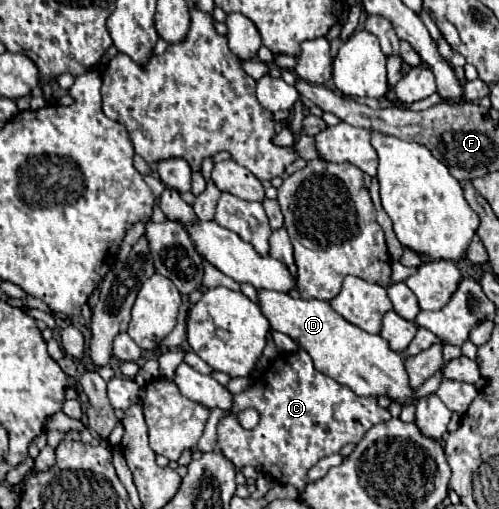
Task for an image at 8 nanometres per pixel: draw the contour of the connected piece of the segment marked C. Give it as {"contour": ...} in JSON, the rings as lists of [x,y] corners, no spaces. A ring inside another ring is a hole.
{"contour":[[[300,348],[294,354],[280,356],[278,360],[274,360],[274,364],[270,366],[270,370],[264,376],[256,378],[248,390],[244,390],[232,398],[232,414],[218,422],[218,446],[220,446],[222,454],[228,460],[232,460],[232,464],[236,468],[254,466],[258,472],[268,474],[274,482],[292,484],[298,492],[302,492],[308,484],[308,470],[320,458],[340,452],[340,448],[348,442],[358,444],[372,426],[376,426],[378,422],[386,422],[386,420],[390,420],[390,412],[386,408],[380,408],[376,398],[356,396],[350,388],[346,388],[346,386],[338,384],[336,380],[332,380],[330,376],[318,372],[312,366],[310,354]],[[244,408],[256,408],[260,412],[260,422],[252,430],[244,430],[236,420],[236,414]]]}

